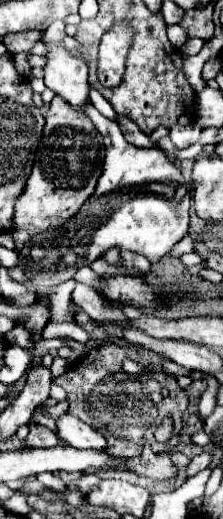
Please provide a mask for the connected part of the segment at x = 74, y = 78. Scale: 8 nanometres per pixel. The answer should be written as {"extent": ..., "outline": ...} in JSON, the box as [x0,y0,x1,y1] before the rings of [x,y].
{"extent":[42,21,88,111],"outline":[[[54,21],[42,33],[42,43],[46,45],[46,65],[42,69],[44,83],[80,111],[80,105],[88,101],[88,65],[82,59],[72,57],[64,47],[64,27],[64,21]]]}

